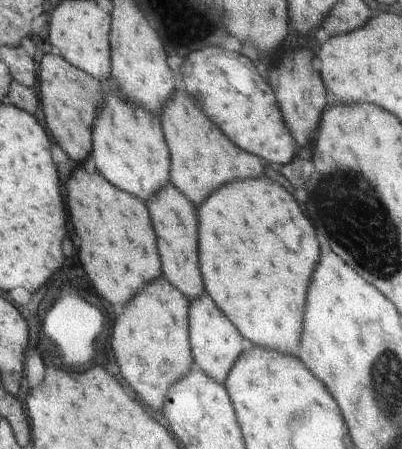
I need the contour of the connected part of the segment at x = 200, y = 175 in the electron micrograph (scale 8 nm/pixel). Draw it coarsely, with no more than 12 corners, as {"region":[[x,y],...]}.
{"region":[[188,92],[162,119],[171,181],[200,205],[232,179],[262,175]]}

